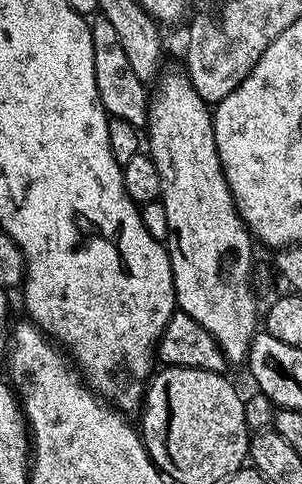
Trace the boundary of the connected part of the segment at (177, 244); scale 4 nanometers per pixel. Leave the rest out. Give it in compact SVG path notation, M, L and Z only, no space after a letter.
M178 69L178 71L163 70L159 74L156 82L153 84L152 94L148 99L148 106L149 115L146 119L144 135L145 138L146 135L150 138L148 154L150 160L156 165L156 173L160 173L160 193L162 194L160 201L164 205L164 214L168 217L168 237L164 241L164 246L170 255L172 281L174 282L174 302L177 310L188 313L188 317L192 317L192 321L200 321L200 325L204 325L204 329L208 329L208 333L212 333L212 337L216 337L220 349L226 354L227 364L245 364L246 354L250 348L250 338L255 335L260 327L260 307L258 311L258 303L254 300L254 291L250 288L250 243L252 244L252 236L246 229L245 221L238 215L238 210L234 204L234 194L230 191L228 181L222 172L220 157L216 149L214 117L211 108L202 100L200 93L196 93L196 89L192 89L192 81L186 75L185 70L182 69Z

